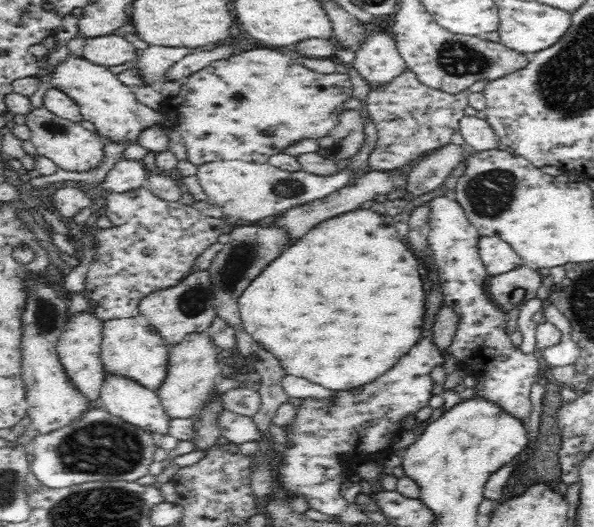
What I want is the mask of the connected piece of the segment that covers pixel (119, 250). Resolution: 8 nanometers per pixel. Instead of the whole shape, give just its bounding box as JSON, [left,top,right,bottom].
[84,188,232,323]

